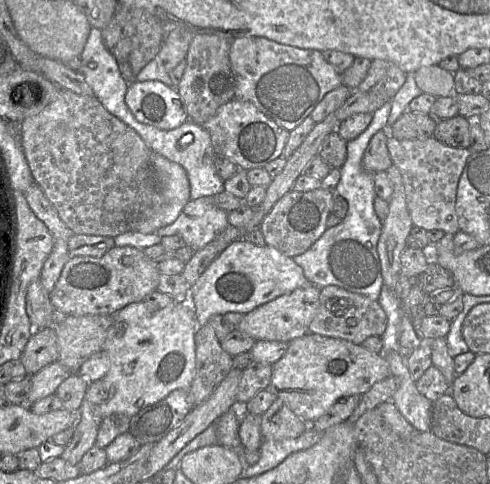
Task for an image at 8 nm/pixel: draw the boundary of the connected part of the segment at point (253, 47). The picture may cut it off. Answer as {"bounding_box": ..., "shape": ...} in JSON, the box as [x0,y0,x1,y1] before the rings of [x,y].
{"bounding_box":[230,37,342,132],"shape":[[[264,37],[234,39],[230,46],[230,63],[235,76],[234,99],[252,103],[267,118],[289,132],[311,114],[328,92],[342,85],[342,75],[325,60],[321,51],[284,45]]]}

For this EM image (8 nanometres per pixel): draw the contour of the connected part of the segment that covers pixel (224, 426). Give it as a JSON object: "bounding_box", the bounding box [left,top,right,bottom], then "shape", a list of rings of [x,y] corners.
{"bounding_box":[212,400,260,468],"shape":[[[236,400],[229,410],[218,417],[212,424],[215,427],[217,442],[235,451],[242,459],[246,468],[246,466],[253,465],[259,460],[260,449],[255,452],[248,452],[241,443],[238,433],[240,426],[238,404],[244,403],[238,403]]]}

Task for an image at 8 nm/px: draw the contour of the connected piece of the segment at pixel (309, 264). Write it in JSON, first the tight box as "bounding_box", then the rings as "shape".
{"bounding_box":[292,73,422,301],"shape":[[[406,73],[403,86],[390,102],[372,113],[372,120],[366,130],[355,139],[348,141],[347,159],[340,168],[341,178],[335,188],[335,194],[348,202],[346,217],[337,225],[327,228],[322,236],[303,254],[292,257],[304,272],[306,279],[320,288],[328,285],[339,286],[349,292],[361,294],[378,301],[383,278],[381,264],[377,253],[377,243],[381,234],[382,222],[374,210],[376,192],[374,174],[362,167],[362,159],[371,138],[383,130],[387,139],[392,137],[392,125],[402,115],[408,104],[422,94],[417,87],[413,73]]]}

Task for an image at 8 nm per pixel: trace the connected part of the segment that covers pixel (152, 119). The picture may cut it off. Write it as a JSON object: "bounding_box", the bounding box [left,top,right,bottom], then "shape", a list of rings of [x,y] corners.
{"bounding_box":[125,80,188,130],"shape":[[[157,80],[129,84],[125,103],[139,122],[161,130],[172,130],[188,121],[177,89]]]}

